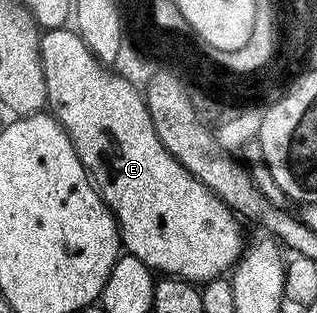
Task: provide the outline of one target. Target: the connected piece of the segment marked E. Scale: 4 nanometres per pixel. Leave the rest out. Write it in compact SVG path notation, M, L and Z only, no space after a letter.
M68 26L54 27L41 35L41 64L48 110L69 134L85 172L93 180L101 200L113 212L121 233L122 248L128 254L139 257L139 261L146 263L153 272L185 279L194 285L204 285L232 272L247 243L247 239L241 236L242 224L216 193L197 180L167 151L156 135L144 94L103 65L102 60L96 59L76 30Z

